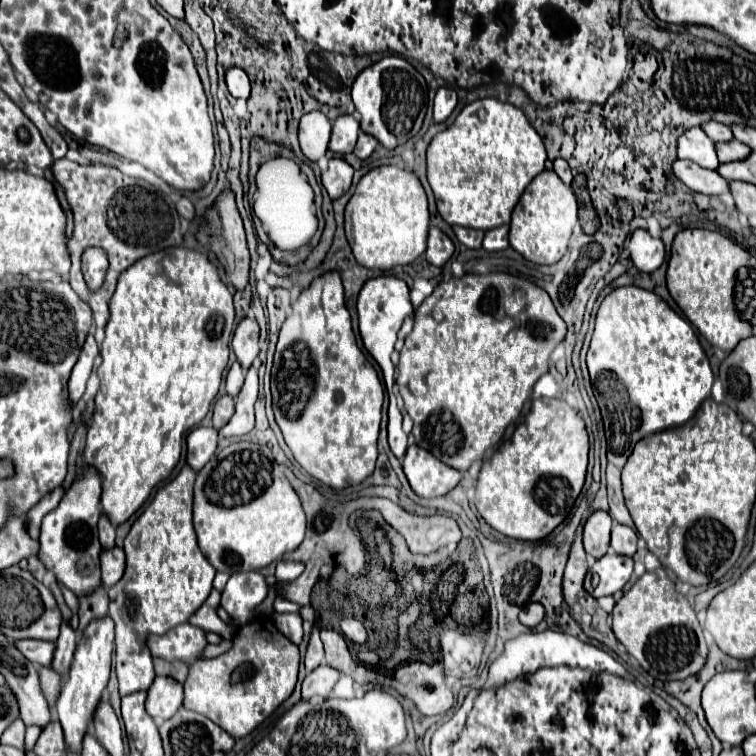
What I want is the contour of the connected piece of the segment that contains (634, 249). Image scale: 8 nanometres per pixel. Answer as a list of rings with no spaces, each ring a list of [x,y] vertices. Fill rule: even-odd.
[[[637,229],[631,235],[629,251],[635,267],[643,273],[653,273],[665,261],[665,247],[661,239],[651,237],[645,229]]]

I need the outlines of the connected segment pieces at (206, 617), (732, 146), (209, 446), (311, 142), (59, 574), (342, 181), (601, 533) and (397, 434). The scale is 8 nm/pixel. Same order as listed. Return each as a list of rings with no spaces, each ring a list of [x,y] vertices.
[[[217,589],[211,591],[211,595],[207,597],[207,601],[197,609],[197,613],[191,615],[191,623],[195,623],[197,627],[205,629],[205,631],[211,631],[211,633],[217,633],[221,635],[223,639],[233,639],[235,637],[235,627],[233,625],[227,625],[225,621],[219,619],[217,615],[217,607],[220,605],[221,592]]]
[[[719,143],[717,145],[717,155],[719,155],[719,161],[721,163],[731,163],[731,161],[741,161],[741,159],[747,159],[749,157],[749,147],[745,147],[743,143]]]
[[[197,427],[187,435],[187,463],[193,471],[203,469],[203,465],[213,457],[217,437],[219,433],[213,427]]]
[[[311,111],[301,117],[299,125],[299,143],[309,161],[319,161],[327,153],[331,137],[331,121],[321,111]]]
[[[83,465],[83,473],[79,479],[71,483],[65,491],[57,509],[53,509],[41,527],[41,555],[39,559],[43,565],[61,581],[67,589],[75,595],[85,591],[93,591],[97,583],[101,583],[101,569],[99,569],[99,537],[97,537],[97,521],[101,517],[101,475],[93,467]]]
[[[333,157],[329,161],[329,169],[321,175],[323,187],[327,189],[331,199],[339,199],[341,195],[345,195],[351,187],[351,179],[353,179],[353,167],[341,157]]]
[[[597,511],[587,519],[583,529],[583,545],[587,551],[587,563],[593,565],[601,559],[609,549],[609,531],[611,531],[611,517],[605,511]]]
[[[391,401],[391,405],[389,405],[389,425],[387,425],[387,429],[389,429],[391,451],[395,453],[397,459],[403,459],[405,449],[407,449],[407,435],[401,429],[401,411],[399,411],[395,401]]]

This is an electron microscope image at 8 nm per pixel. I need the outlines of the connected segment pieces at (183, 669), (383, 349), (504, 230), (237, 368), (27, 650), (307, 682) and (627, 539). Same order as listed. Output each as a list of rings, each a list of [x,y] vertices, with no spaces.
[[[153,659],[155,663],[155,673],[157,675],[169,675],[173,679],[177,679],[179,683],[183,683],[187,679],[187,665],[181,661],[163,661],[163,659]]]
[[[381,275],[375,279],[369,279],[357,299],[357,311],[359,311],[359,331],[365,349],[373,355],[373,359],[381,367],[383,381],[388,393],[391,393],[395,385],[394,373],[395,366],[391,360],[391,353],[395,349],[397,333],[401,329],[401,323],[405,317],[413,315],[413,305],[409,299],[409,287],[403,279]]]
[[[501,225],[497,229],[489,229],[483,239],[483,249],[501,251],[509,247],[509,225]]]
[[[235,361],[229,369],[229,375],[227,375],[227,381],[225,381],[225,387],[227,387],[227,393],[231,397],[237,397],[241,387],[243,387],[243,379],[245,379],[245,373],[241,369],[241,365]]]
[[[21,639],[15,641],[15,647],[21,651],[25,659],[39,667],[49,667],[53,659],[53,643],[49,641],[37,641],[37,639]]]
[[[319,665],[315,671],[311,671],[305,679],[303,679],[303,697],[309,699],[313,695],[327,695],[333,685],[339,679],[339,671],[329,667],[329,665]]]
[[[615,525],[611,531],[611,549],[619,555],[631,557],[637,551],[637,533],[627,525]]]

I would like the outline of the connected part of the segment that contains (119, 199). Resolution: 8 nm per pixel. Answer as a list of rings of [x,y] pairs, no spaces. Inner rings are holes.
[[[57,159],[53,163],[53,179],[63,187],[65,197],[73,211],[73,235],[67,241],[71,269],[69,283],[73,291],[85,299],[93,309],[93,321],[97,327],[105,327],[109,319],[109,299],[115,291],[117,277],[121,271],[131,267],[137,259],[183,243],[181,221],[179,213],[169,195],[161,189],[149,185],[143,179],[133,179],[123,175],[117,167],[93,163],[93,165],[79,165],[69,159]],[[85,247],[103,247],[109,255],[109,271],[105,277],[103,287],[99,289],[99,301],[89,301],[91,293],[83,281],[81,273],[81,253]]]

